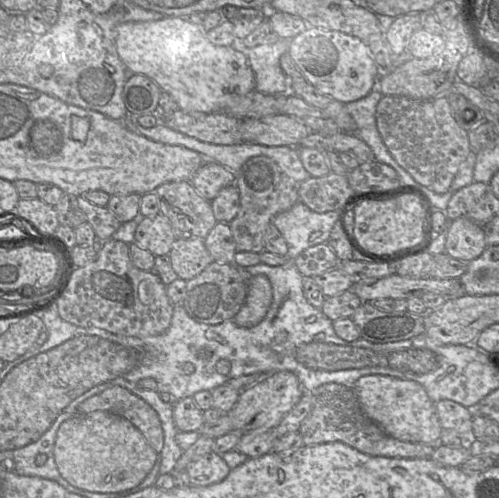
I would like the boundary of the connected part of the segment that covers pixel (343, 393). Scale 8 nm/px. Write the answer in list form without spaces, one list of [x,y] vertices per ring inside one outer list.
[[[329,383],[315,389],[313,393],[313,409],[298,430],[304,445],[342,442],[370,456],[389,458],[430,458],[432,456],[436,445],[399,440],[371,420],[364,412],[353,387]]]

